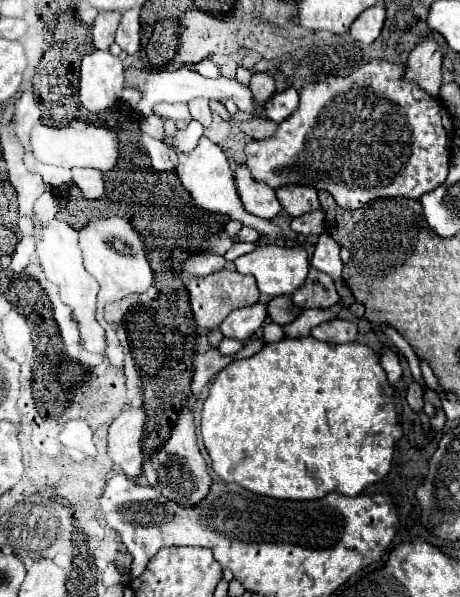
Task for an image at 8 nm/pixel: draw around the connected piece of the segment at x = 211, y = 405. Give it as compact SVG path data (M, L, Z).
M314 337L282 339L278 343L264 345L256 355L252 355L248 359L232 361L228 367L224 367L218 373L216 381L210 387L210 395L204 401L200 431L202 431L204 447L212 459L214 473L228 483L240 483L240 487L244 487L248 491L256 491L258 495L268 495L268 497L276 497L276 499L292 499L292 501L320 499L324 495L336 493L336 491L340 495L358 495L364 487L380 481L390 471L394 443L402 437L402 427L398 423L398 411L396 411L400 401L392 401L394 397L396 397L396 393L390 389L390 385L386 381L386 373L380 365L380 357L368 345L362 345L362 343L334 345L334 343L316 341Z

